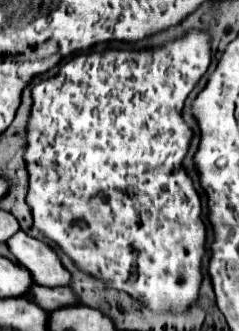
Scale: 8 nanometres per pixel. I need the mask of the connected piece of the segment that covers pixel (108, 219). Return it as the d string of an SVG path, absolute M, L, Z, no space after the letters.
M190 31L186 37L168 43L154 51L106 51L106 53L84 53L62 65L60 73L52 79L40 81L32 87L32 115L28 123L28 147L24 159L30 173L30 191L28 205L34 213L34 225L48 239L60 245L60 249L72 257L72 261L92 277L100 279L106 287L128 293L130 297L146 303L154 311L184 311L198 299L198 289L202 281L200 261L204 255L206 227L200 218L200 197L182 169L182 159L188 151L192 131L182 119L182 107L188 93L194 89L210 65L210 35L206 31Z

